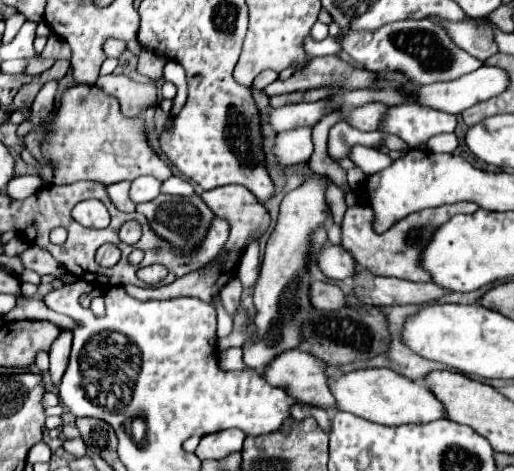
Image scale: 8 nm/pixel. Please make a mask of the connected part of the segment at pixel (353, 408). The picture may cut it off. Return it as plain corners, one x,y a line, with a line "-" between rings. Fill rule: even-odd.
359,369
341,377
331,377
329,387
337,399
339,411
347,411
369,419
379,425
405,425
405,423
429,423
435,419
447,419
443,403
431,393
423,381
411,381
391,369

